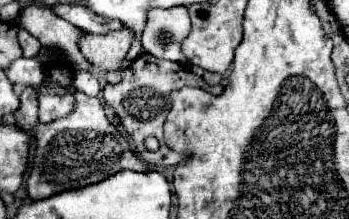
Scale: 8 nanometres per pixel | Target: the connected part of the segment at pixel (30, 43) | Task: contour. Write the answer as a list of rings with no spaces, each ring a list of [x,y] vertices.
[[[18,28],[18,42],[20,42],[26,58],[34,58],[34,56],[38,54],[38,50],[42,48],[42,44],[40,44],[32,34],[28,34],[28,32],[22,30],[22,28]]]

